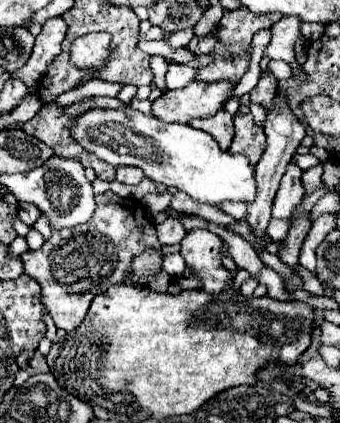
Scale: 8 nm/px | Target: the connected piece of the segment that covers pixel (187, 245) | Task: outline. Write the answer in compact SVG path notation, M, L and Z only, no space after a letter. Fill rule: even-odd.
M191 229L181 241L181 255L195 275L201 277L203 291L221 293L233 285L231 273L221 265L221 247L223 241L207 229Z

